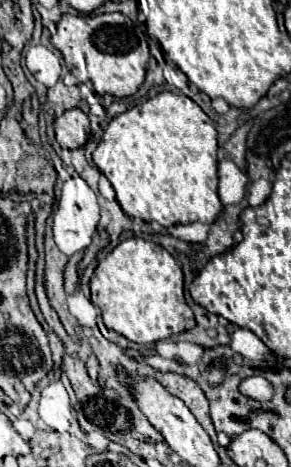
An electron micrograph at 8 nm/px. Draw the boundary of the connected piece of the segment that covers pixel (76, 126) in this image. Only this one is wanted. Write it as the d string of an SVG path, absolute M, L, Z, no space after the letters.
M80 108L66 110L62 116L56 118L54 132L62 148L80 148L86 144L90 134L88 116Z

